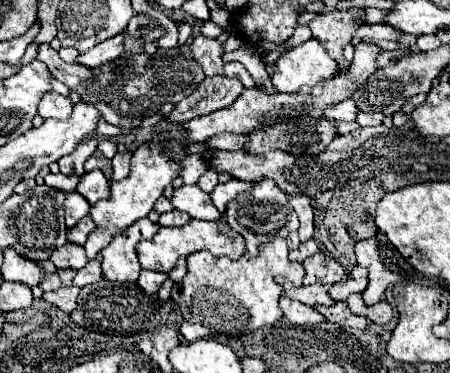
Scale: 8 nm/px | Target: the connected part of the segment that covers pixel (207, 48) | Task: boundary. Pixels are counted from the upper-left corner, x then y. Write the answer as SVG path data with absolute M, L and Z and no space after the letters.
M196 36L190 44L192 58L202 66L206 76L224 76L224 62L222 62L222 44L214 38Z

